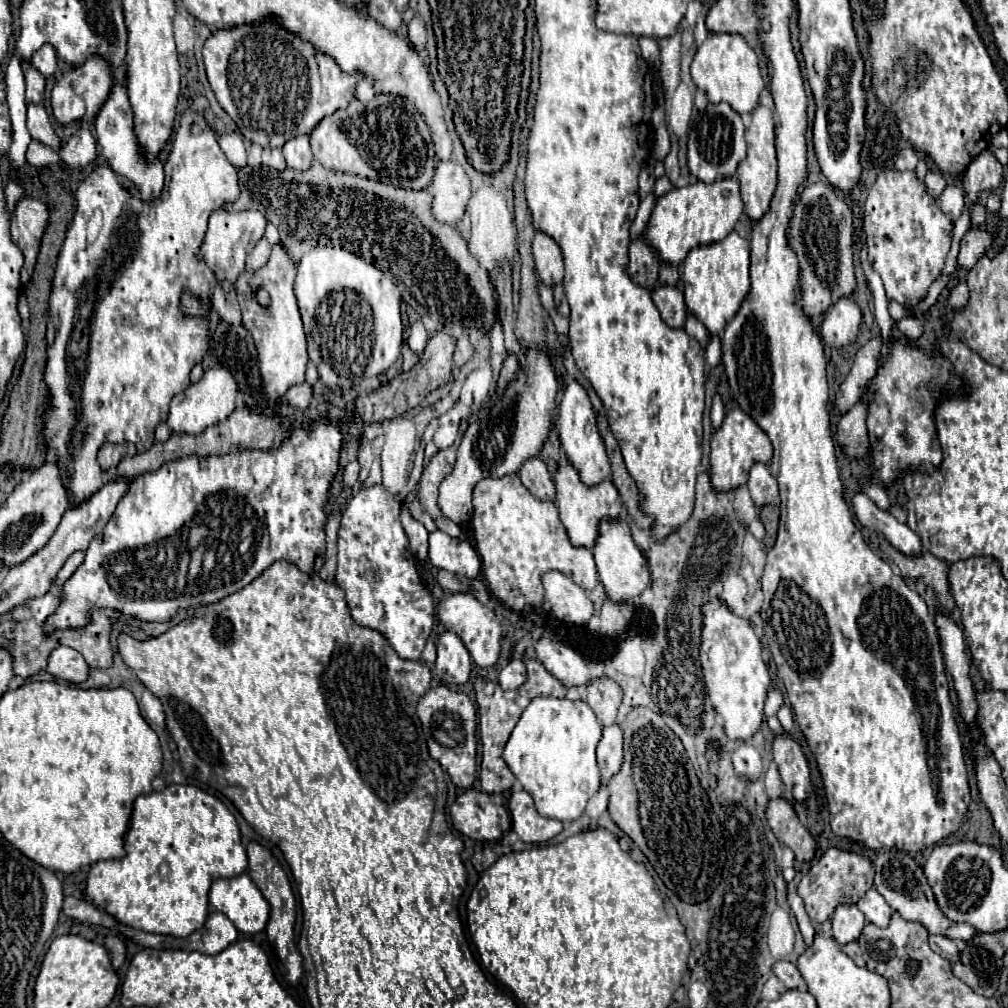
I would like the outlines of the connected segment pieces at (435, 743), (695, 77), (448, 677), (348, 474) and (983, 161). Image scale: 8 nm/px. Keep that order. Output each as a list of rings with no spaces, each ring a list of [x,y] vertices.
[[[440,685],[418,699],[416,713],[432,759],[436,759],[450,773],[454,785],[470,789],[476,781],[476,709],[470,697],[464,691]]]
[[[708,33],[706,41],[698,47],[692,61],[692,81],[706,91],[710,103],[728,101],[738,113],[750,113],[758,105],[758,95],[764,89],[764,79],[758,67],[758,55],[738,33]]]
[[[442,633],[438,641],[436,675],[452,685],[468,683],[472,675],[472,659],[456,633]]]
[[[352,459],[352,461],[346,463],[346,467],[344,467],[344,471],[342,471],[342,483],[344,483],[344,487],[352,489],[352,487],[356,485],[356,481],[358,481],[358,471],[360,471],[360,465],[358,465],[356,459]]]
[[[990,149],[980,153],[980,157],[970,163],[964,175],[964,189],[968,199],[976,203],[982,191],[992,191],[992,187],[998,187],[1002,181],[1002,169],[1004,167],[998,163]]]

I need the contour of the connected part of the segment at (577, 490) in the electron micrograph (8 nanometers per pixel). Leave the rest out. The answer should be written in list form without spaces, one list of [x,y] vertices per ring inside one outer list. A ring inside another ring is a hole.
[[[566,461],[562,463],[556,473],[554,473],[554,483],[558,489],[558,511],[560,511],[560,519],[568,531],[568,537],[574,545],[584,545],[588,549],[594,547],[596,537],[598,537],[598,523],[604,515],[610,517],[618,517],[620,509],[622,509],[622,499],[618,495],[616,485],[612,483],[610,477],[606,477],[604,481],[600,481],[600,485],[584,485],[584,481],[580,481],[580,475],[576,473],[576,469]]]

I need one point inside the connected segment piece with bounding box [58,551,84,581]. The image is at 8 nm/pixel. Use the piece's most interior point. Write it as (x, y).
(73, 562)

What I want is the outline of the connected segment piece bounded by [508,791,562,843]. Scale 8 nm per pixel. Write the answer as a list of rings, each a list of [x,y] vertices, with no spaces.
[[[514,791],[510,801],[512,829],[524,843],[546,843],[562,831],[562,823],[556,819],[546,819],[536,813],[534,801],[528,791]]]

